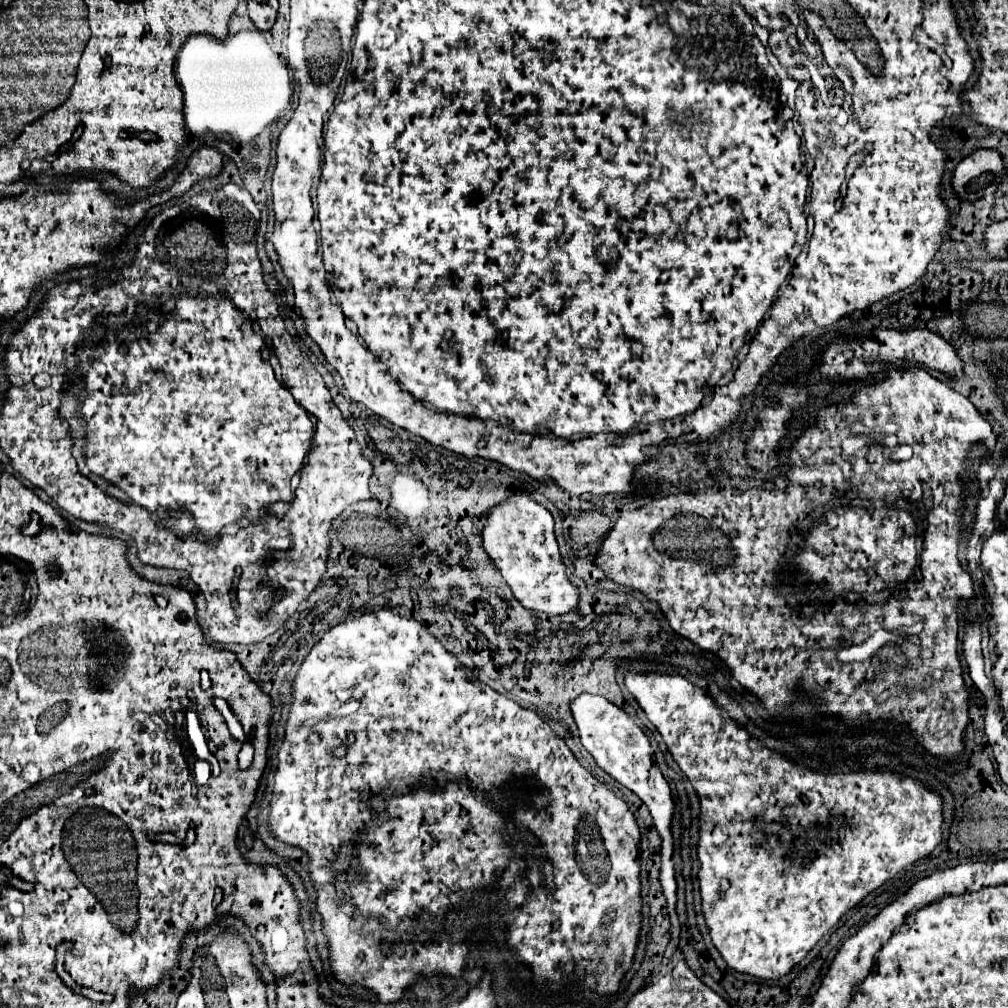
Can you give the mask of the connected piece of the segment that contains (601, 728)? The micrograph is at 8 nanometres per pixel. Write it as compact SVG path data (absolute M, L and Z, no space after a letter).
M581 694L571 702L571 712L579 728L581 744L585 750L595 758L595 762L619 784L629 788L633 794L637 794L649 808L655 828L663 840L661 844L661 886L663 890L677 890L675 882L675 870L673 870L673 834L671 834L671 820L675 812L675 804L671 798L671 788L667 780L663 778L661 770L655 768L653 762L653 748L643 734L643 730L615 704L611 704L603 696L593 694Z

